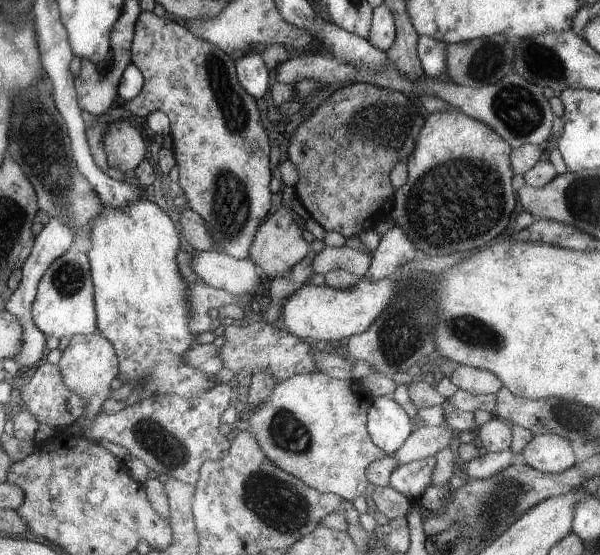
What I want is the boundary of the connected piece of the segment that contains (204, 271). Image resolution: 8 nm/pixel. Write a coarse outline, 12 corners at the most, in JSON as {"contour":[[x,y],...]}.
{"contour":[[191,254],[206,285],[238,296],[263,281],[250,258]]}

